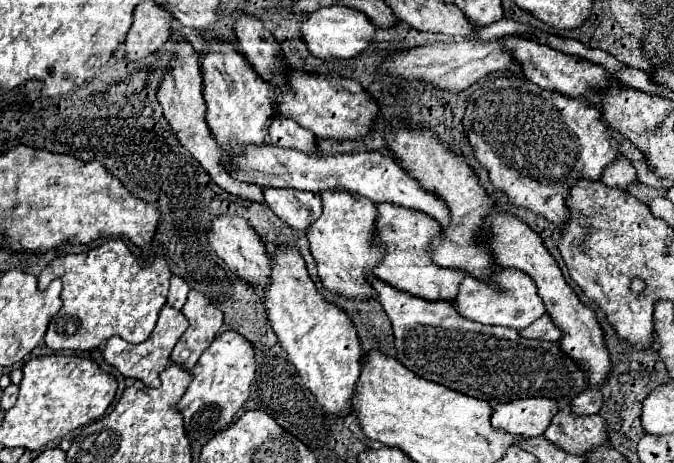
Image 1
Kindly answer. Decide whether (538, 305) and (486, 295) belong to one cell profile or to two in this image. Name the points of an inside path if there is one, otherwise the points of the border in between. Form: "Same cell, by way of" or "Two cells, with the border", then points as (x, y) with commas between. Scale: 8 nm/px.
Same cell, by way of (495, 301)

